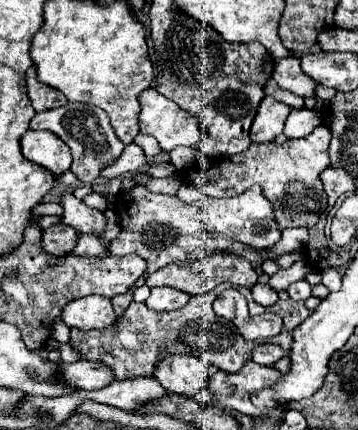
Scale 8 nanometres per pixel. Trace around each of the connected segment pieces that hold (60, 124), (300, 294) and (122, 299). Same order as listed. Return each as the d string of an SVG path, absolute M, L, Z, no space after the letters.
M70 102L60 108L52 108L46 112L38 112L30 120L32 130L50 130L56 136L60 136L72 150L72 172L78 176L78 180L86 184L94 184L94 180L100 178L100 172L110 166L110 162L118 160L124 144L118 140L116 132L110 126L110 120L102 108L96 108L92 104L80 104L80 102Z
M300 280L300 282L290 284L288 294L290 294L290 298L292 298L292 300L302 300L302 302L306 302L306 300L312 296L312 288L308 286L308 282L306 282L306 280Z
M130 288L130 292L126 292L126 294L122 294L122 296L114 296L112 298L112 306L114 306L114 312L116 312L116 324L118 324L118 320L122 318L122 312L128 308L128 304L132 302L132 292L134 292L134 288Z

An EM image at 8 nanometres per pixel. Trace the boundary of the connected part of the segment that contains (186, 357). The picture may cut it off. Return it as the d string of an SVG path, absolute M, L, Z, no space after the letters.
M190 354L166 356L156 364L154 378L168 392L194 396L208 386L208 364Z

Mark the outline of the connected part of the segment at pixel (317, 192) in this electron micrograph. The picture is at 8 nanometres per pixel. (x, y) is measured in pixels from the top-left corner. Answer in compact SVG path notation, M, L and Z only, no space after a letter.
M322 124L308 138L286 140L282 146L276 146L274 142L252 144L242 154L234 154L214 162L212 158L202 158L188 170L184 170L180 176L196 184L206 196L214 198L238 196L252 184L260 184L264 196L274 206L274 216L282 230L296 226L312 228L318 222L320 214L326 210L326 192L322 188L320 174L330 166L328 144L330 130L326 128L326 124Z

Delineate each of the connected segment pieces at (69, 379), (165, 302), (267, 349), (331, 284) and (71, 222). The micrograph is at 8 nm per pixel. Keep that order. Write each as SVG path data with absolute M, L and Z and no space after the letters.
M90 360L60 364L60 376L66 384L82 390L96 390L114 382L114 372L110 372L104 364L94 364Z
M152 288L152 294L146 304L152 310L178 310L186 306L188 300L190 296L186 292L178 292L176 288Z
M264 342L264 344L256 346L254 352L252 352L252 360L254 360L256 364L262 364L262 366L272 366L272 364L276 364L282 356L286 356L286 352L284 352L280 346L272 344L272 342Z
M324 268L324 270L322 270L322 284L324 284L330 292L336 292L336 290L340 288L340 284L342 284L340 272L334 270L334 268Z
M66 194L62 198L62 206L64 206L62 220L64 220L66 226L72 226L78 234L94 234L94 236L98 236L102 240L104 248L110 250L110 242L102 238L102 234L106 230L104 212L88 208L84 202L76 200L72 194Z

